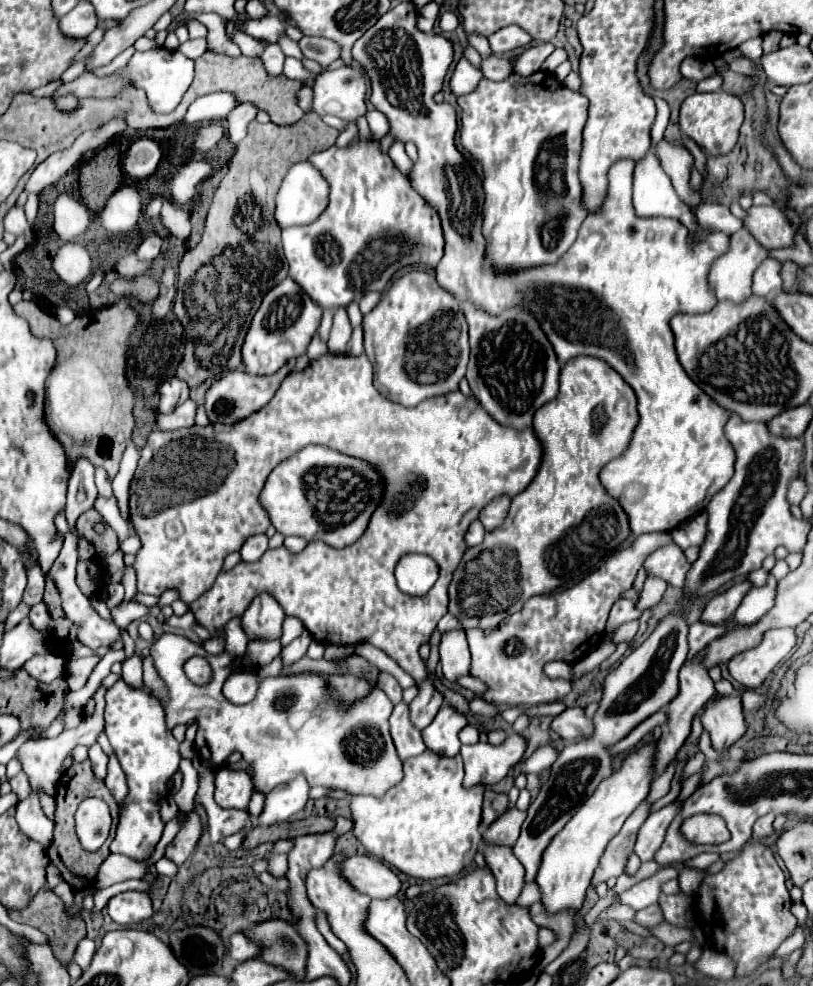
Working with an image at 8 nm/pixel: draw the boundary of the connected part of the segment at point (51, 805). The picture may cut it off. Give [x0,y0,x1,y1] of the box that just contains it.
[40,793,56,822]

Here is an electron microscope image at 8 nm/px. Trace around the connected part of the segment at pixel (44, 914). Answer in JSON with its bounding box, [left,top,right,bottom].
[8,889,86,966]

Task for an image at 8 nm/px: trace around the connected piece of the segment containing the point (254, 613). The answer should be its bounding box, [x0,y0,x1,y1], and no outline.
[242,594,284,638]

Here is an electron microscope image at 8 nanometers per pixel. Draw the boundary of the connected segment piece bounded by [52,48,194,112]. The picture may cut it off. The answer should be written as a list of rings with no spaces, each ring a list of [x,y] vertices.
[[[158,48],[158,50],[148,50],[148,52],[134,52],[130,62],[110,76],[96,76],[92,72],[86,72],[78,76],[74,82],[62,84],[54,92],[52,98],[60,98],[68,94],[72,94],[78,102],[82,98],[116,98],[120,90],[124,90],[126,86],[138,86],[140,90],[146,90],[150,106],[156,112],[172,112],[180,104],[188,86],[192,84],[192,78],[194,78],[194,62],[190,58],[186,58],[178,50]]]

